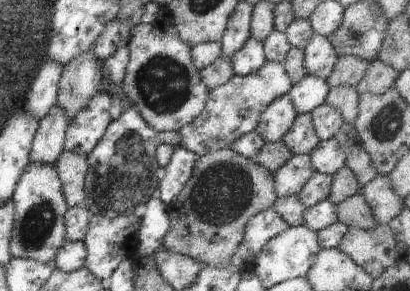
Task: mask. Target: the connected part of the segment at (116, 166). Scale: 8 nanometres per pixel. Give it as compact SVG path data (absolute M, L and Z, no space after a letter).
M133 104L122 111L119 119L112 120L103 139L87 155L89 175L85 177L85 198L83 209L89 209L92 216L99 214L127 214L139 212L151 199L159 180L159 165L155 149L161 144L181 146L178 132L158 132L151 129Z

